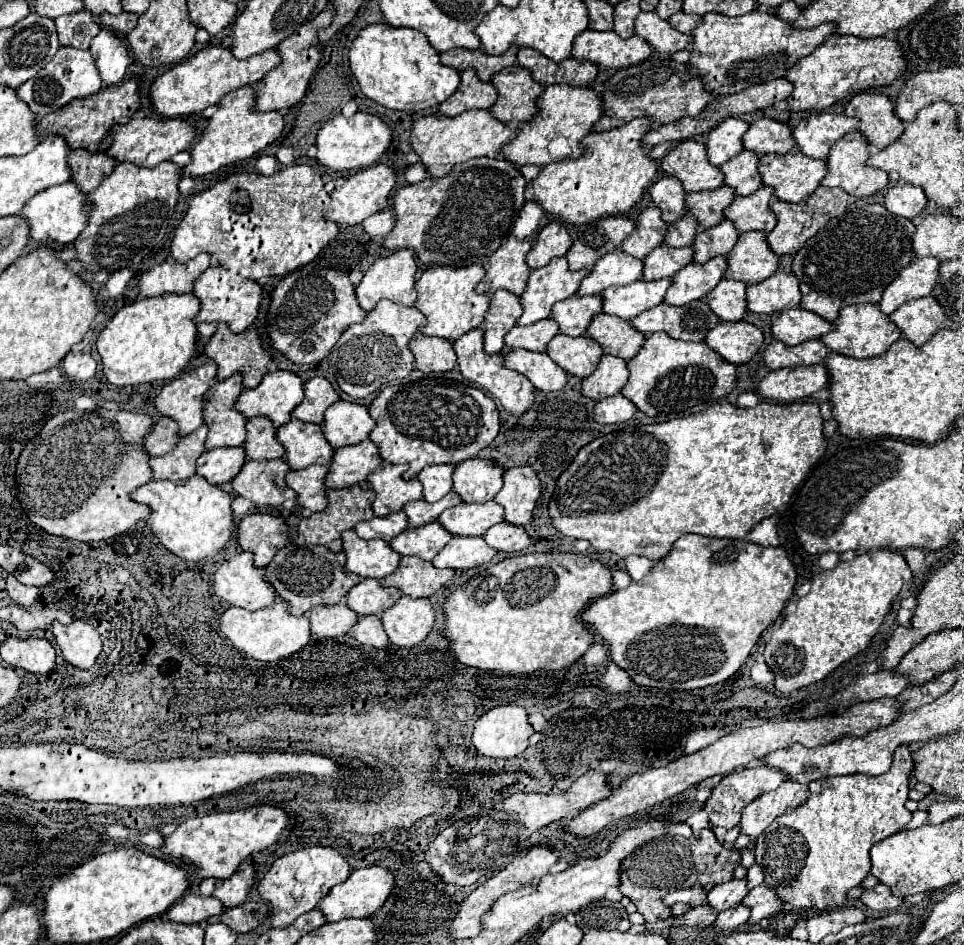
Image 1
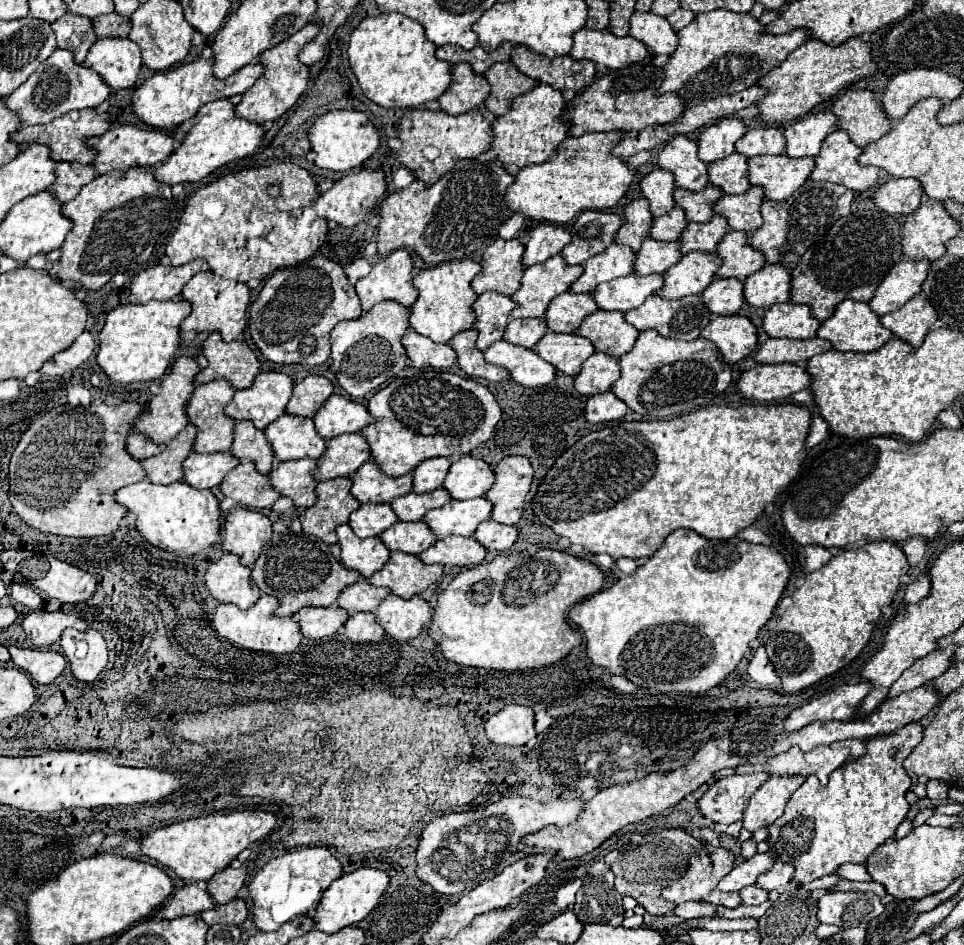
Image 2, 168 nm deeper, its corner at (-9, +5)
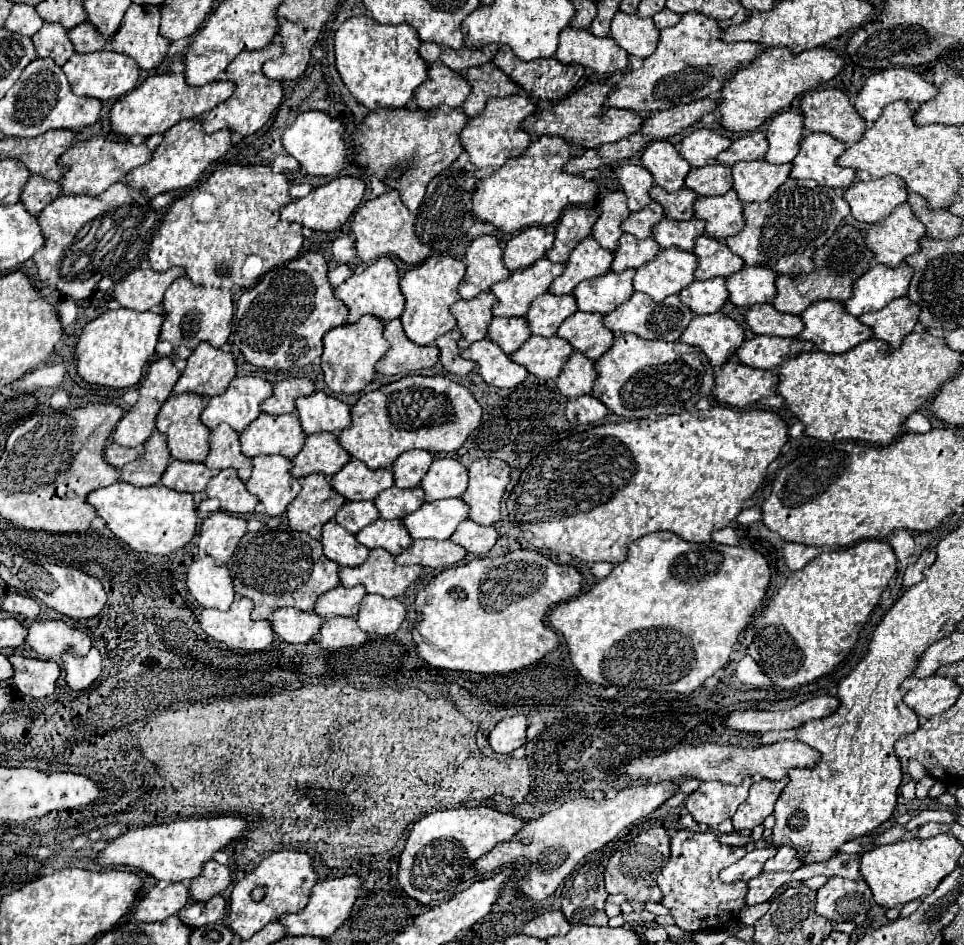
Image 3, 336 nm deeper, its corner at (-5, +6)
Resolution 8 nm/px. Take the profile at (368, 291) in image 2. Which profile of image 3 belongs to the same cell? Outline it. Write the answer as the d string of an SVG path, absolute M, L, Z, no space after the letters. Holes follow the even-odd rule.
M378 258L376 262L368 264L366 268L354 272L344 284L334 288L334 294L338 300L342 300L348 308L348 324L358 322L362 316L370 314L374 318L380 318L382 322L388 322L392 318L400 318L404 312L404 296L400 292L400 278L398 278L398 268L390 258Z

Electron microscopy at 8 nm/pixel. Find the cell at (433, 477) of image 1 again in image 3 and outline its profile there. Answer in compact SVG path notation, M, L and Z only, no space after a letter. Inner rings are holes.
M408 450L406 454L400 454L394 464L394 486L396 488L412 488L418 486L424 474L428 472L434 456L426 450Z

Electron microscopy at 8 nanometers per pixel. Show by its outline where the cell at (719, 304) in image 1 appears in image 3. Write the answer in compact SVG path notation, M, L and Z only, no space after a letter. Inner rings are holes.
M710 278L704 282L694 280L678 296L694 314L710 314L722 308L722 304L728 300L728 290L724 278Z

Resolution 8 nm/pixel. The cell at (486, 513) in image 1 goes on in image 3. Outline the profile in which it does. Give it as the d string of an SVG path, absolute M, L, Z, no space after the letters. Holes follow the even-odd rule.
M460 498L424 502L416 512L402 518L412 538L448 540L456 526L468 518L468 506Z

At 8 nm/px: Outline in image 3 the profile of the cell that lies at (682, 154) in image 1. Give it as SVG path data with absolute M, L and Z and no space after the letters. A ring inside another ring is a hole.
M652 142L644 148L642 166L650 170L654 182L668 192L678 192L684 188L684 178L690 166L670 142Z

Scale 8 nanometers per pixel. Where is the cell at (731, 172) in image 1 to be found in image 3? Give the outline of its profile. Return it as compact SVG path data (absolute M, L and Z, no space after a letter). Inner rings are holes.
M710 164L704 168L694 168L686 174L684 186L696 192L698 196L718 196L726 194L732 188L730 166Z

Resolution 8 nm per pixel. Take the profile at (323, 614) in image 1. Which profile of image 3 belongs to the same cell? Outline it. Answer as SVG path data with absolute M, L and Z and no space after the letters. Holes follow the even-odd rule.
M278 608L270 616L270 624L276 636L290 644L310 642L322 626L322 618L314 612L300 612L296 608Z

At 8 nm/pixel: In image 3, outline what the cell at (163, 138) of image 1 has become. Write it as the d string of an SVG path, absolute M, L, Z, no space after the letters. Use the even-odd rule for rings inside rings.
M92 138L86 142L74 142L72 148L68 148L60 156L60 164L68 170L62 176L62 194L88 194L98 196L112 184L124 180L124 176L134 170L136 166L146 164L152 158L152 152L146 148L146 144L132 144L132 142L118 142L118 140L104 140L104 138Z

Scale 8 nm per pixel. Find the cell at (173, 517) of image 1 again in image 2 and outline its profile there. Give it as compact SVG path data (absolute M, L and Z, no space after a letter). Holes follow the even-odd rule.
M144 479L140 483L122 487L122 491L116 493L116 501L128 507L128 511L138 517L134 525L144 539L170 553L196 555L220 541L220 501L210 489L194 489L186 481L176 481L172 485L156 485Z

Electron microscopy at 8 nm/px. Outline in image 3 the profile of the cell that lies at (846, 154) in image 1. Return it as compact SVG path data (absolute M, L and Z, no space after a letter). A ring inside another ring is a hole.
M806 134L800 142L800 152L792 160L792 172L790 178L812 178L820 186L830 186L830 188L848 188L856 180L856 170L854 168L842 168L836 164L836 158L846 150L842 142L832 138L830 134Z

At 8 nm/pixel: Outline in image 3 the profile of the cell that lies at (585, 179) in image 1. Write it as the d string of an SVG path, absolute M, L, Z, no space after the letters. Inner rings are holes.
M542 136L530 142L524 154L518 158L508 158L492 176L478 182L472 194L474 218L488 222L502 232L518 232L524 226L548 226L558 222L562 210L568 206L594 202L598 196L598 186L592 180L566 174L562 170L574 150L576 146L568 144L564 138Z

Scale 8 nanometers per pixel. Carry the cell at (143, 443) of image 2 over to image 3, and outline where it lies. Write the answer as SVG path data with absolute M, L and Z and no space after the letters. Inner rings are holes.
M110 442L110 444L106 446L106 450L104 450L104 458L106 458L106 462L108 462L110 466L122 468L124 464L128 464L128 462L132 462L134 458L142 456L142 450L144 450L144 446L122 448L122 446L118 446L116 442Z

